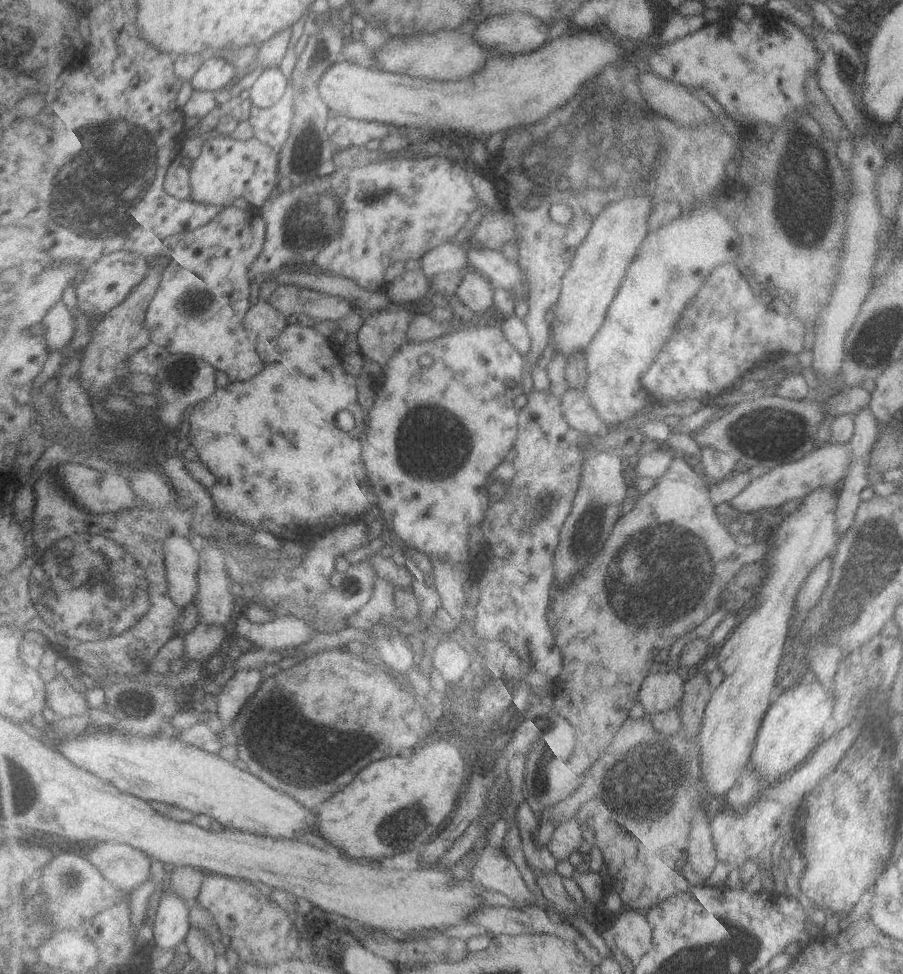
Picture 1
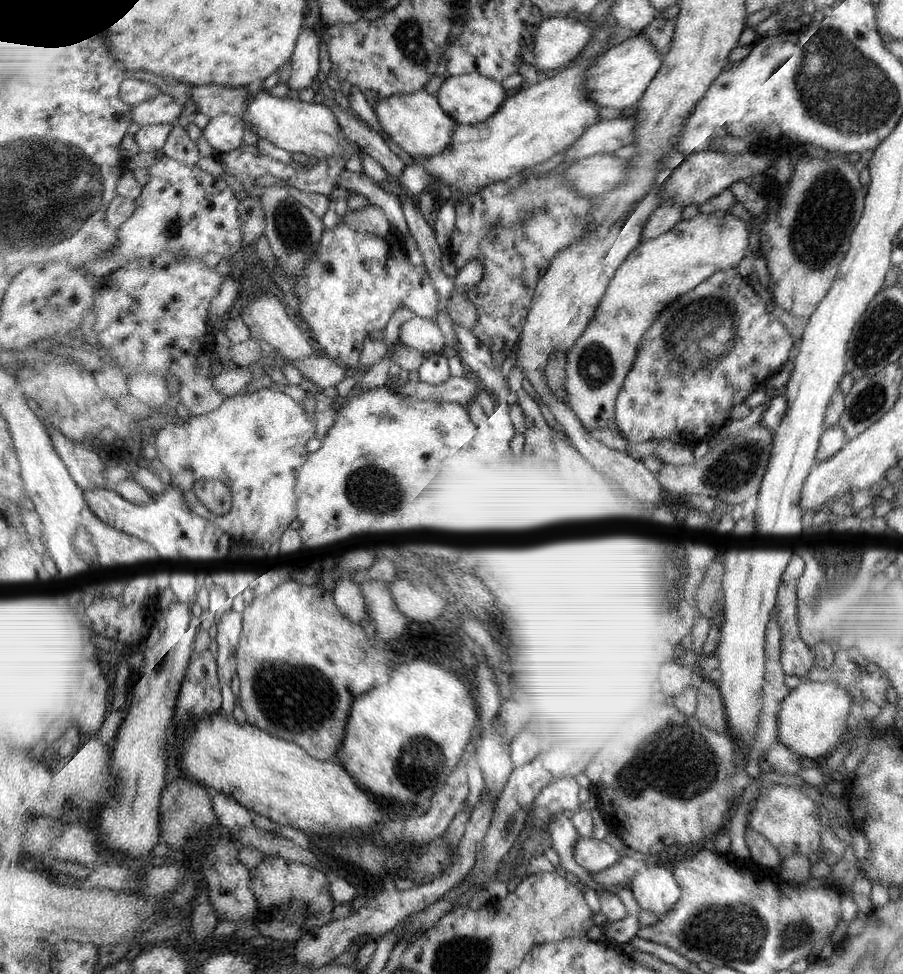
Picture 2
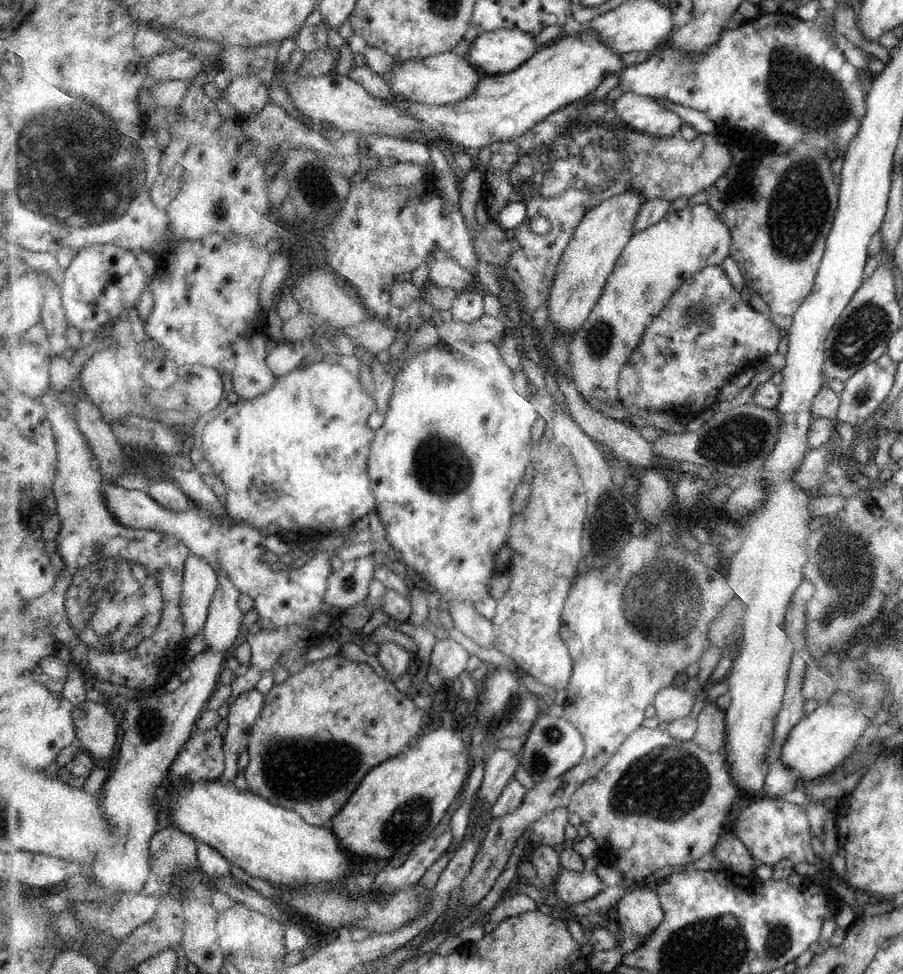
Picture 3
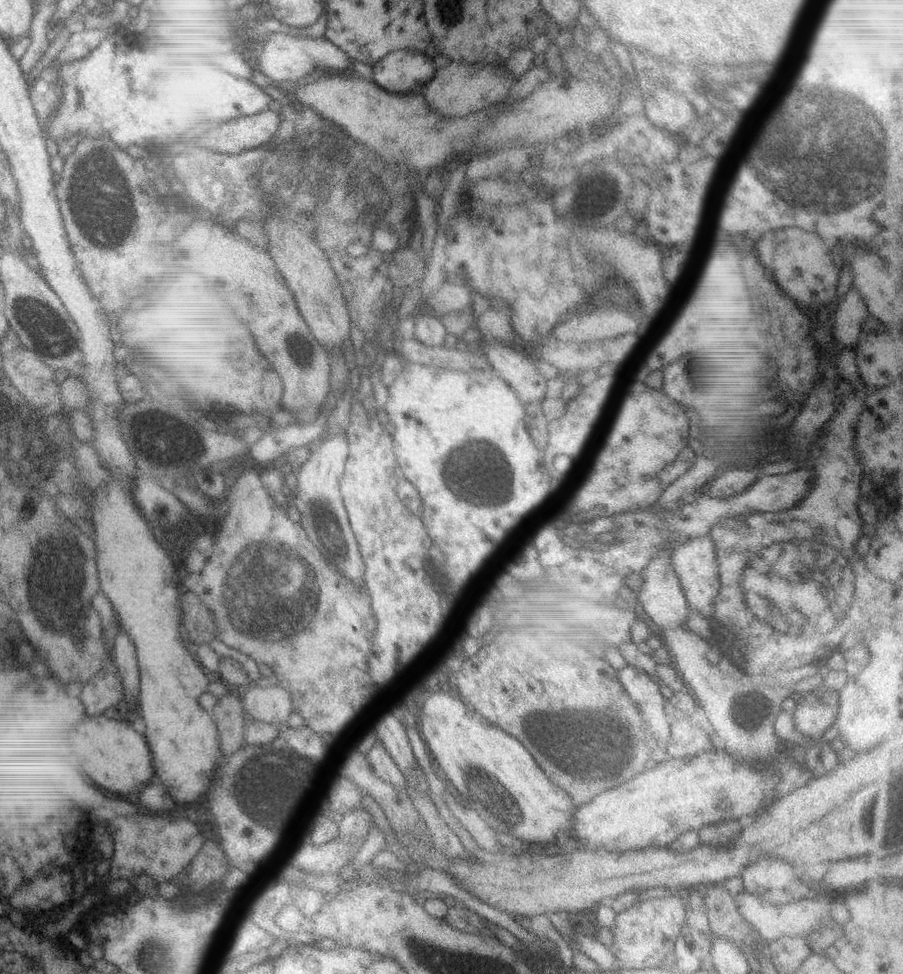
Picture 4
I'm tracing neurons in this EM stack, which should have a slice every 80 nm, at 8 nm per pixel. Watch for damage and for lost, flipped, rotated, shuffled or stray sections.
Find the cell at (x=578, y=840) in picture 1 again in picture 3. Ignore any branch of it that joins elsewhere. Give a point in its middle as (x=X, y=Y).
(x=549, y=831)

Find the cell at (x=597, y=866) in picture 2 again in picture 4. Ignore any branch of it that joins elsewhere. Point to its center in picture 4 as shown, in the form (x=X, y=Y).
(x=328, y=859)

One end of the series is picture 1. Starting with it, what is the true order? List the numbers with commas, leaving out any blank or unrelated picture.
1, 4, 3, 2

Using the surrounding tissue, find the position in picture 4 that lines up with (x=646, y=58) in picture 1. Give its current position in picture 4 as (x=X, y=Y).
(x=267, y=98)

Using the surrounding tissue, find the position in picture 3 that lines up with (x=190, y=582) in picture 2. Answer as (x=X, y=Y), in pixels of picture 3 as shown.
(x=225, y=637)

